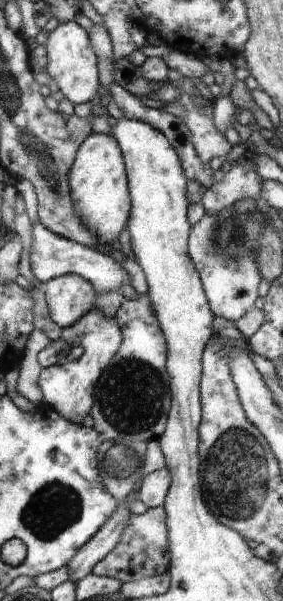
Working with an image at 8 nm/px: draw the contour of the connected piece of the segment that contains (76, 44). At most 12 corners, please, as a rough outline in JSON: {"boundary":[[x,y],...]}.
{"boundary":[[76,21],[45,43],[53,83],[73,106],[97,97],[97,53]]}

